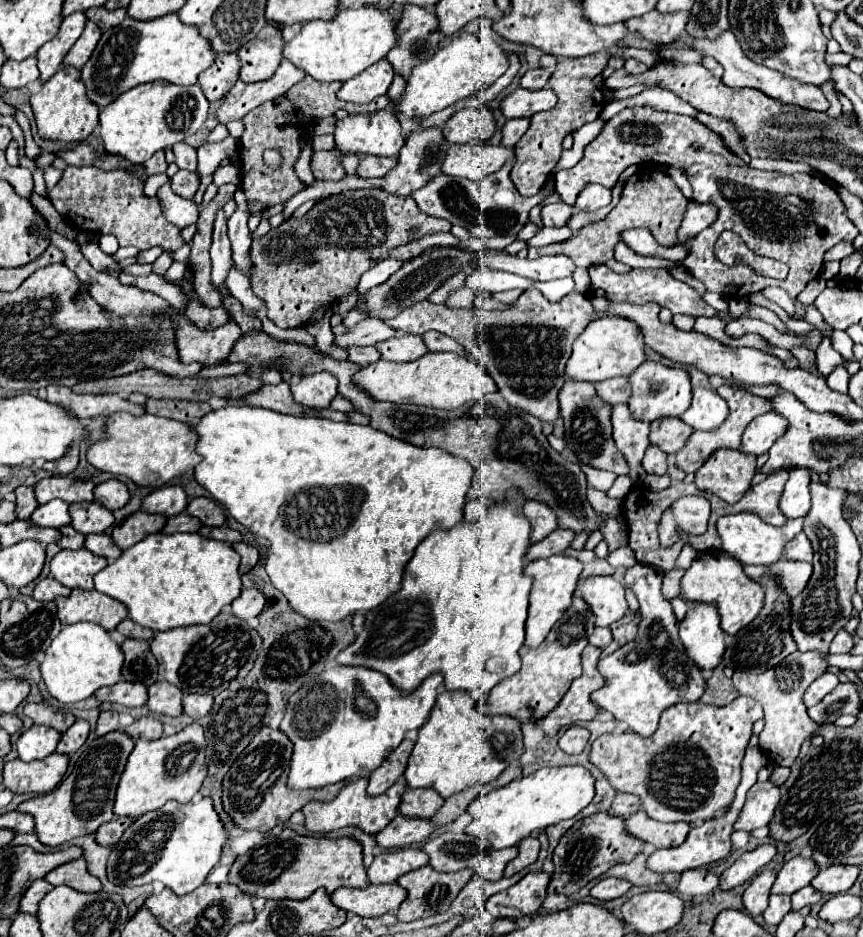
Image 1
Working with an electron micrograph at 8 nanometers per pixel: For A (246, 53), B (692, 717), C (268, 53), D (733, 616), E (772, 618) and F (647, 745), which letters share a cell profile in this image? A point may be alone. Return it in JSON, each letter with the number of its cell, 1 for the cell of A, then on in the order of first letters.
{"A":1,"B":2,"C":1,"D":3,"E":4,"F":2}

